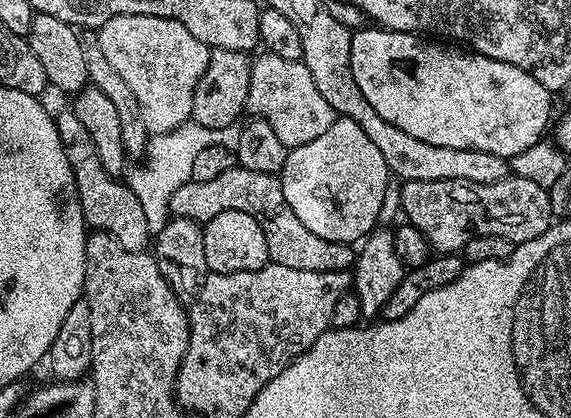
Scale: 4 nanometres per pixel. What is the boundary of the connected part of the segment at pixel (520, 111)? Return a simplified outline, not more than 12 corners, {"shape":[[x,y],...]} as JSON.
{"shape":[[375,25],[357,89],[429,145],[510,161],[552,92],[517,65]]}

